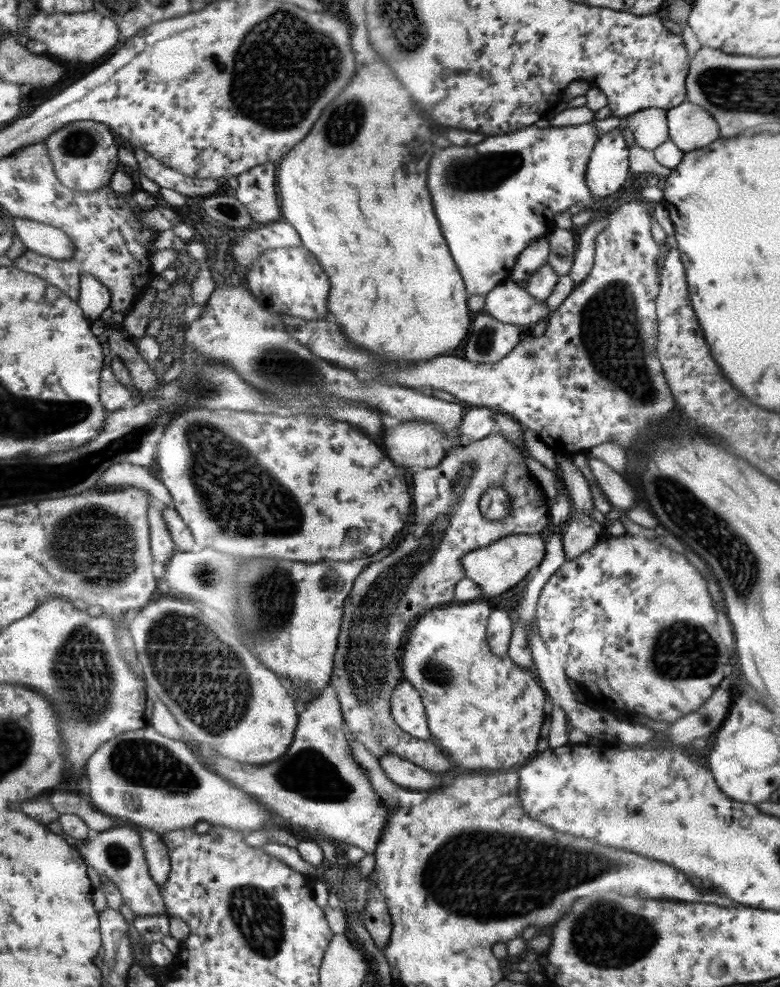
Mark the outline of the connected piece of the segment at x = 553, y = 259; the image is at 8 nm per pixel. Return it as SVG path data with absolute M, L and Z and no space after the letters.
M555 227L549 235L549 257L547 263L556 271L558 276L566 276L572 268L576 242L568 229Z

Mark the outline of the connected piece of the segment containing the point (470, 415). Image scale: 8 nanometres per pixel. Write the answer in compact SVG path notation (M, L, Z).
M486 406L468 409L461 422L461 441L459 444L468 446L471 442L481 441L493 430L496 430L494 411Z

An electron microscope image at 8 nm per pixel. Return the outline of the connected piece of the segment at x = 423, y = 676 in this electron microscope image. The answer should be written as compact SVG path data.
M454 602L441 608L432 608L432 610L423 614L415 623L408 628L401 655L401 669L403 672L403 681L407 681L419 693L426 711L429 731L433 742L442 746L452 762L464 766L464 768L510 768L511 766L522 766L526 764L537 752L536 746L541 739L540 728L545 720L544 705L548 699L546 691L539 684L536 677L530 672L530 668L520 668L507 654L496 656L487 641L487 621L490 617L492 608L486 602Z

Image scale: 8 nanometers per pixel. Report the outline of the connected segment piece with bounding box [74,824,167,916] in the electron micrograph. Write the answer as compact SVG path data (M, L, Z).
M122 824L106 831L94 833L74 846L88 866L107 876L121 892L123 904L134 915L164 915L167 908L159 886L152 880L149 866L141 845L139 832L135 827L122 828Z

